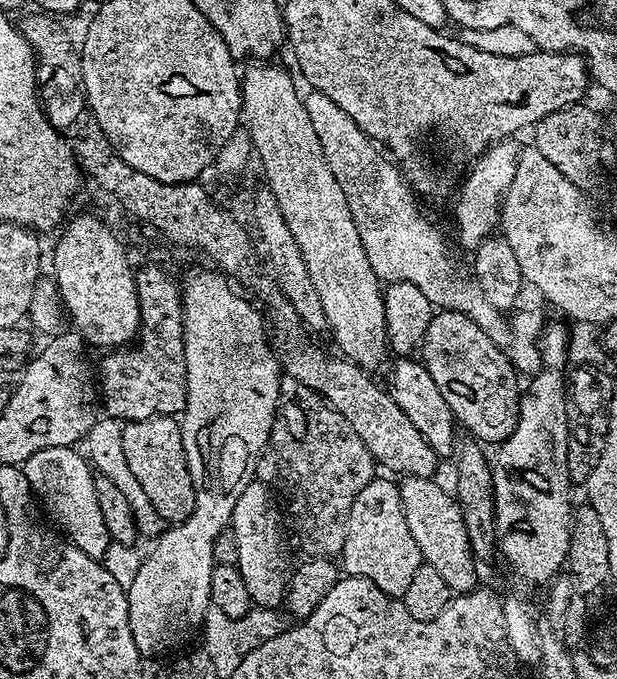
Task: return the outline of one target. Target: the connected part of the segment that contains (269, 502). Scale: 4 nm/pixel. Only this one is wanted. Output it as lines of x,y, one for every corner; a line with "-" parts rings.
254,482
244,491
232,515
230,528
236,531
236,544
240,547
238,567
252,595
253,605
261,609
279,609
293,587
292,548
284,533
286,516
281,501
279,504
271,490
260,483

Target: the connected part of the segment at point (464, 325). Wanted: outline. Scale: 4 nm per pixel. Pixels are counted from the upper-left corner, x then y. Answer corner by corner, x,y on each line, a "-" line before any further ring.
440,310
435,313
424,335
422,363
450,397
453,412
459,423
473,432
480,442
489,440
493,446
511,436
520,417
522,392
516,385
518,373
512,363
490,342
490,338
466,314

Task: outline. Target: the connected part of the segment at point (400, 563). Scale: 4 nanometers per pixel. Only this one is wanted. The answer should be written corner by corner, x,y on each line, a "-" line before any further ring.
383,478
371,480
366,490
362,490
354,520
346,549
347,571
374,582
374,586
381,588
388,596
402,598
410,590
410,584
414,582
421,564
425,563
425,558
420,541
412,533
408,511
404,509
400,497
400,484

